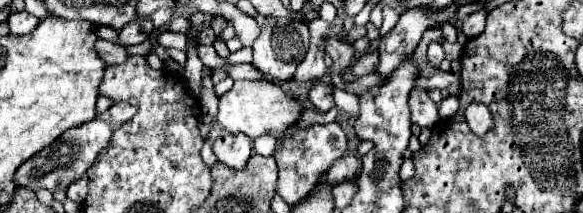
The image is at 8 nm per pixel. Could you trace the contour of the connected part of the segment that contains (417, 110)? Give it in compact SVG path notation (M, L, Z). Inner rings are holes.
M414 88L414 90L410 92L408 104L410 104L410 114L412 114L412 116L410 116L412 124L432 128L432 126L438 122L438 108L436 108L436 104L430 100L430 96L428 96L426 90Z

